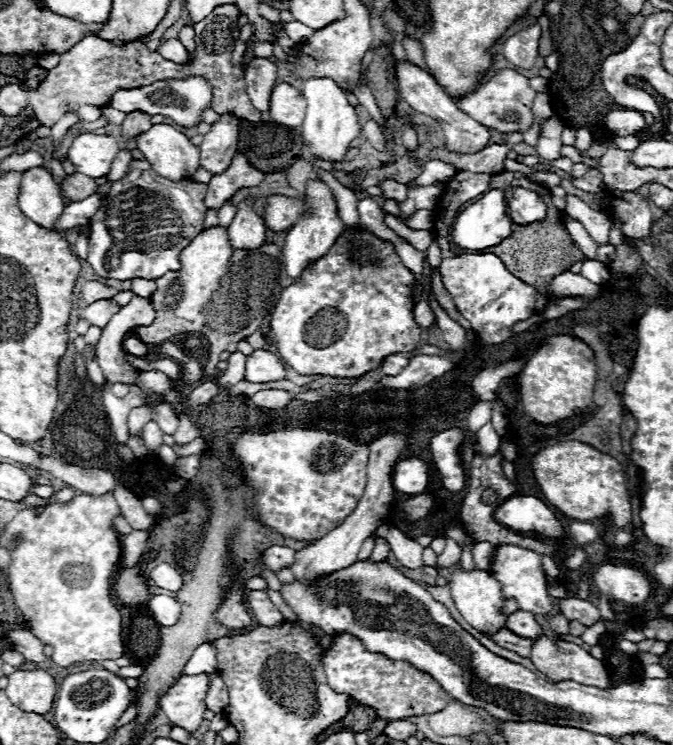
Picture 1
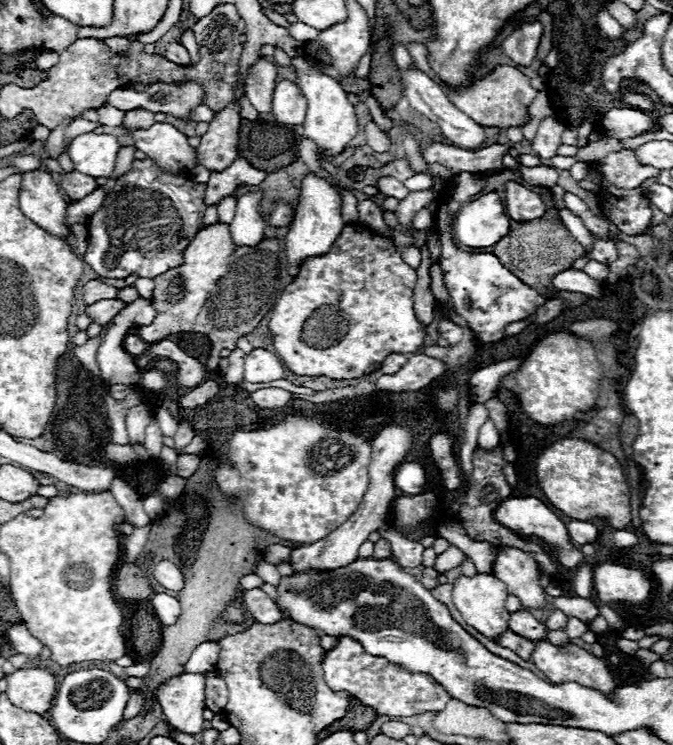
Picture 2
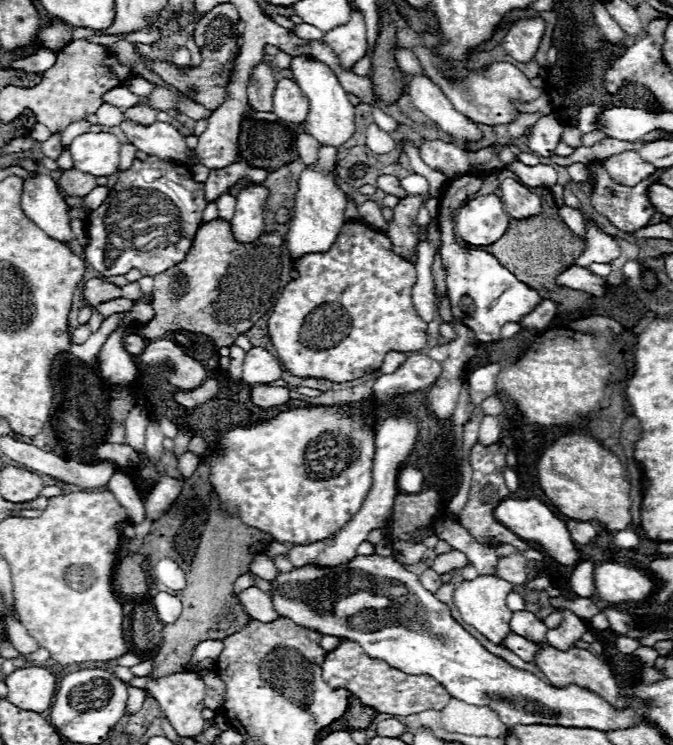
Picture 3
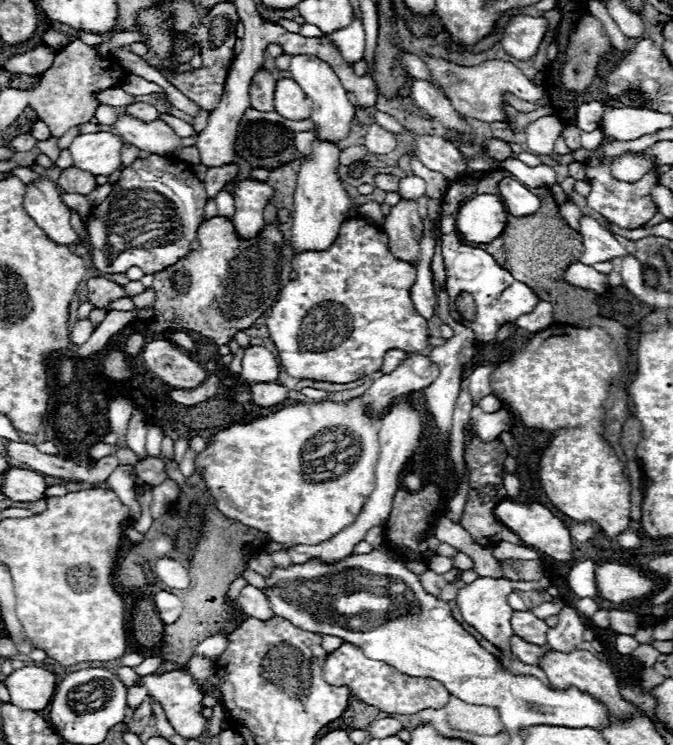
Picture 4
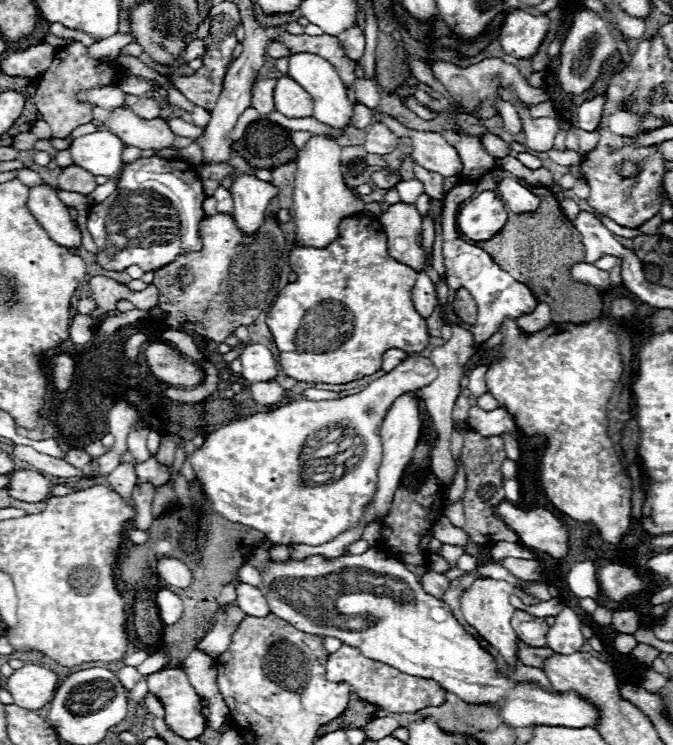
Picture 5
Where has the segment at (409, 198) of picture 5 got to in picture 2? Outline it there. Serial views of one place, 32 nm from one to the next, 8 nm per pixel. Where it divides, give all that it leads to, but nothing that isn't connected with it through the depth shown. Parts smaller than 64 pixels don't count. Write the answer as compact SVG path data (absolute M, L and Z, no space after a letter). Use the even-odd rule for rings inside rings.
M416 174L416 176L408 178L408 180L404 180L402 184L406 186L408 192L420 192L420 190L428 190L432 186L432 180L426 174Z

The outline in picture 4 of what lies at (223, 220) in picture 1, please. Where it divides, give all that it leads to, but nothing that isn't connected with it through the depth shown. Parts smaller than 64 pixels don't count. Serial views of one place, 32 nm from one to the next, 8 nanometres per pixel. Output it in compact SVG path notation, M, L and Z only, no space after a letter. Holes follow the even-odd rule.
M220 190L220 192L216 194L216 204L218 204L218 214L220 214L220 216L232 218L232 214L234 214L234 198L232 198L230 192Z

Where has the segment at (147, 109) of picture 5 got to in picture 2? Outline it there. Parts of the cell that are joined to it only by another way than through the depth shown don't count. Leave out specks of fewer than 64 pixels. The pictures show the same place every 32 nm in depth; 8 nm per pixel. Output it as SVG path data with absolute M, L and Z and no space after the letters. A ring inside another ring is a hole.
M146 108L128 110L124 116L124 124L128 124L130 128L150 128L150 124L154 124L154 112Z

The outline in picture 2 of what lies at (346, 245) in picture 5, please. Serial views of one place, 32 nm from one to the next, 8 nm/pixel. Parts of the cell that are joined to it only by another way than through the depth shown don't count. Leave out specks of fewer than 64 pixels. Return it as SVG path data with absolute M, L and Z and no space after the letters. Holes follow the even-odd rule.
M346 224L330 252L310 256L300 264L298 276L282 290L282 296L274 304L268 328L280 360L296 376L352 380L378 370L390 352L420 350L426 342L426 326L418 322L412 308L414 284L416 270L396 254L388 238L378 236L360 224Z

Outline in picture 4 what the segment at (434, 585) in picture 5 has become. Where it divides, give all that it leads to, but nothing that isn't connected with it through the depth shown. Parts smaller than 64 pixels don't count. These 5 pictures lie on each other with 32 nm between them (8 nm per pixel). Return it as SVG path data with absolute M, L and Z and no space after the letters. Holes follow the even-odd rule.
M426 570L426 572L420 576L420 582L422 582L424 590L430 592L430 594L434 594L434 596L438 596L440 590L448 584L448 580L444 580L442 574L436 574L436 572L432 572L432 570Z

